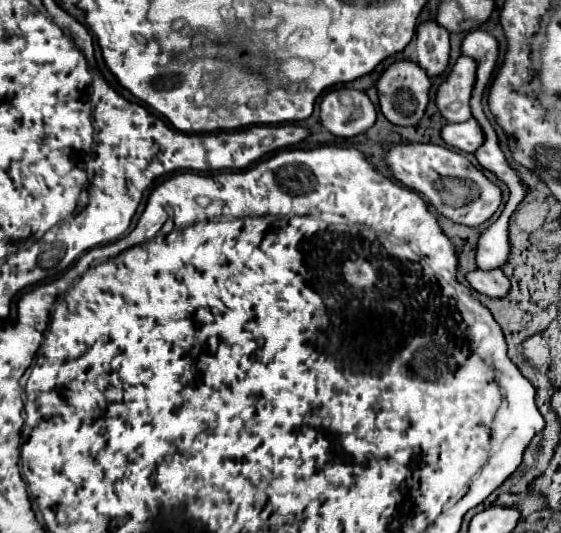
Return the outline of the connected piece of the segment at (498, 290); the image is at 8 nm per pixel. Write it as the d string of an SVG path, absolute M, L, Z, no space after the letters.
M471 270L465 274L467 282L471 284L471 288L475 288L477 292L491 296L491 298L501 298L509 292L509 280L501 270Z

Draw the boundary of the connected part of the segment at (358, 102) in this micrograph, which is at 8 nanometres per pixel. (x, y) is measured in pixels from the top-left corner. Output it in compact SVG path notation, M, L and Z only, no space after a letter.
M339 86L321 100L321 124L335 136L355 136L375 122L375 106L361 90Z

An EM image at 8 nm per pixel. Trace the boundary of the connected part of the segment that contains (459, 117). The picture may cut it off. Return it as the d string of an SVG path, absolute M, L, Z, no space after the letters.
M459 56L451 66L447 80L439 86L435 104L447 122L465 122L471 118L469 98L475 84L475 60Z

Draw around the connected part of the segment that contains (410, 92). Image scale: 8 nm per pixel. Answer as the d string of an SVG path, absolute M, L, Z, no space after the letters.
M399 60L399 62L391 64L389 68L385 68L381 78L377 80L381 112L393 124L401 124L401 126L417 124L427 108L427 102L429 102L429 88L431 88L431 80L425 74L425 70L421 70L421 66L417 62Z

